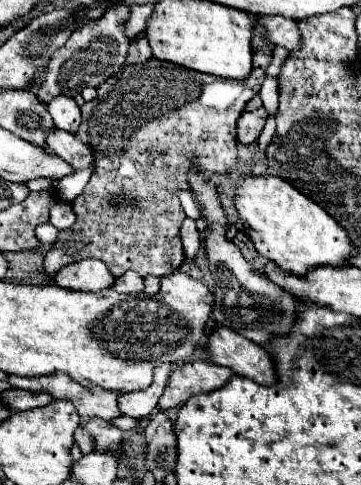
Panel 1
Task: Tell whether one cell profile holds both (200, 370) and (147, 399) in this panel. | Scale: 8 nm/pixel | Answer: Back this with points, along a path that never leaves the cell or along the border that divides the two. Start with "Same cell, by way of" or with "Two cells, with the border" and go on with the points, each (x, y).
Two cells, with the border (158, 406), (158, 402), (160, 401), (161, 395), (163, 394), (164, 388), (166, 387), (167, 379), (169, 378), (169, 375), (171, 373)

